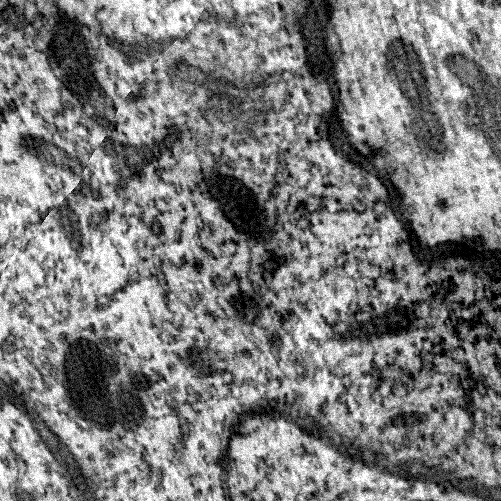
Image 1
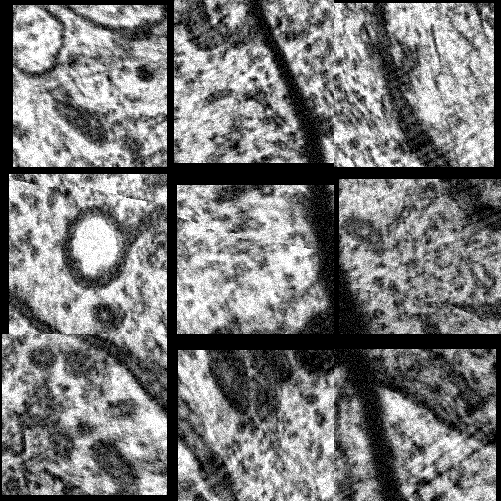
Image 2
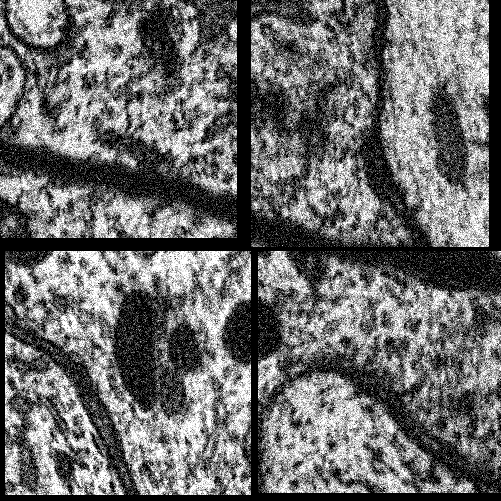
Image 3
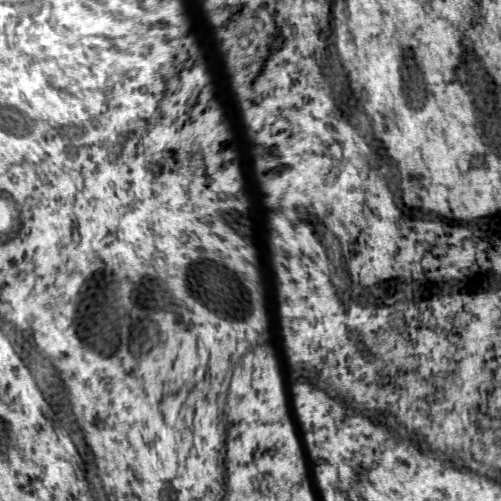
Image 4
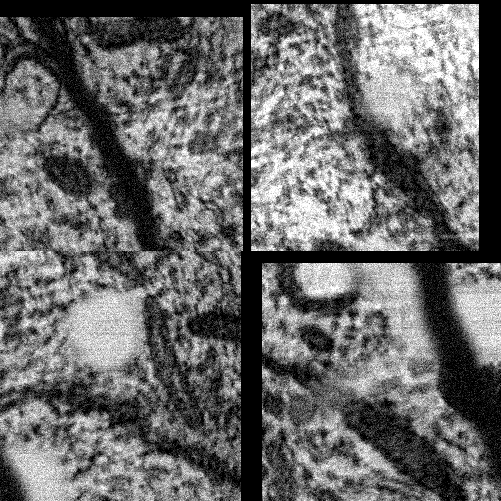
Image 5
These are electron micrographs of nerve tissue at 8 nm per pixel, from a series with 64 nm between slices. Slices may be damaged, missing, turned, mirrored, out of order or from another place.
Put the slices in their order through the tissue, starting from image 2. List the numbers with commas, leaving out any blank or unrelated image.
2, 5, 4, 3, 1

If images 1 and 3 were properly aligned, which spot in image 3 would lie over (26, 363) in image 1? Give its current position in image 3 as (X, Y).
(77, 322)

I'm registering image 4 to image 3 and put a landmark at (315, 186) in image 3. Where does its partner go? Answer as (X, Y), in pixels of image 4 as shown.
(251, 109)

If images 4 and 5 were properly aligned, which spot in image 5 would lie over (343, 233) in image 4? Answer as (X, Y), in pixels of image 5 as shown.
(145, 266)

